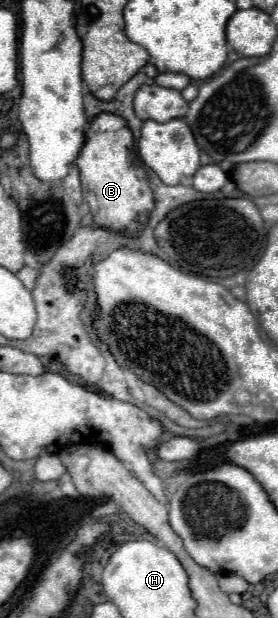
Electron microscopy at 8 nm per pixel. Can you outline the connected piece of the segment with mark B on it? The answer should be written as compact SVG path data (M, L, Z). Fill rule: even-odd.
M96 115L96 119L90 121L90 127L86 131L84 147L82 147L80 155L76 157L84 201L88 203L96 225L108 227L110 231L138 233L146 225L148 213L154 207L154 197L152 197L152 191L150 191L150 185L148 185L148 175L136 173L132 149L134 149L134 135L132 135L128 123L124 123L124 119L120 119L120 115Z

